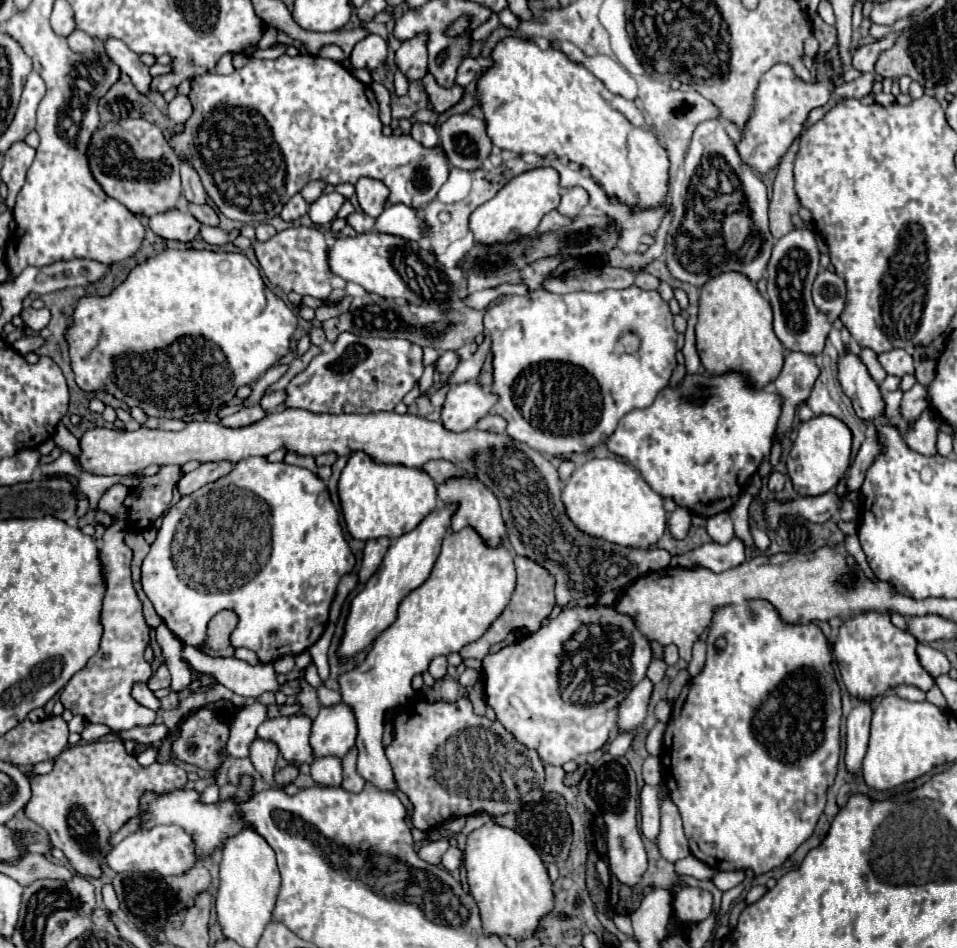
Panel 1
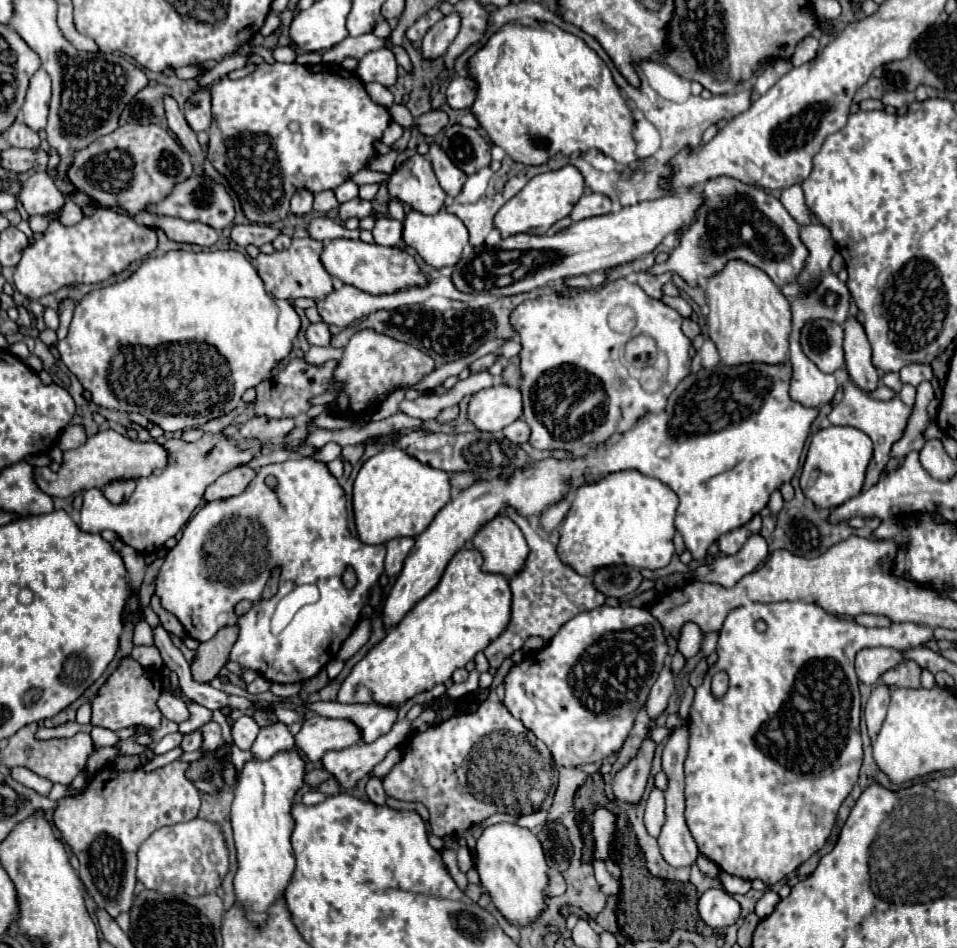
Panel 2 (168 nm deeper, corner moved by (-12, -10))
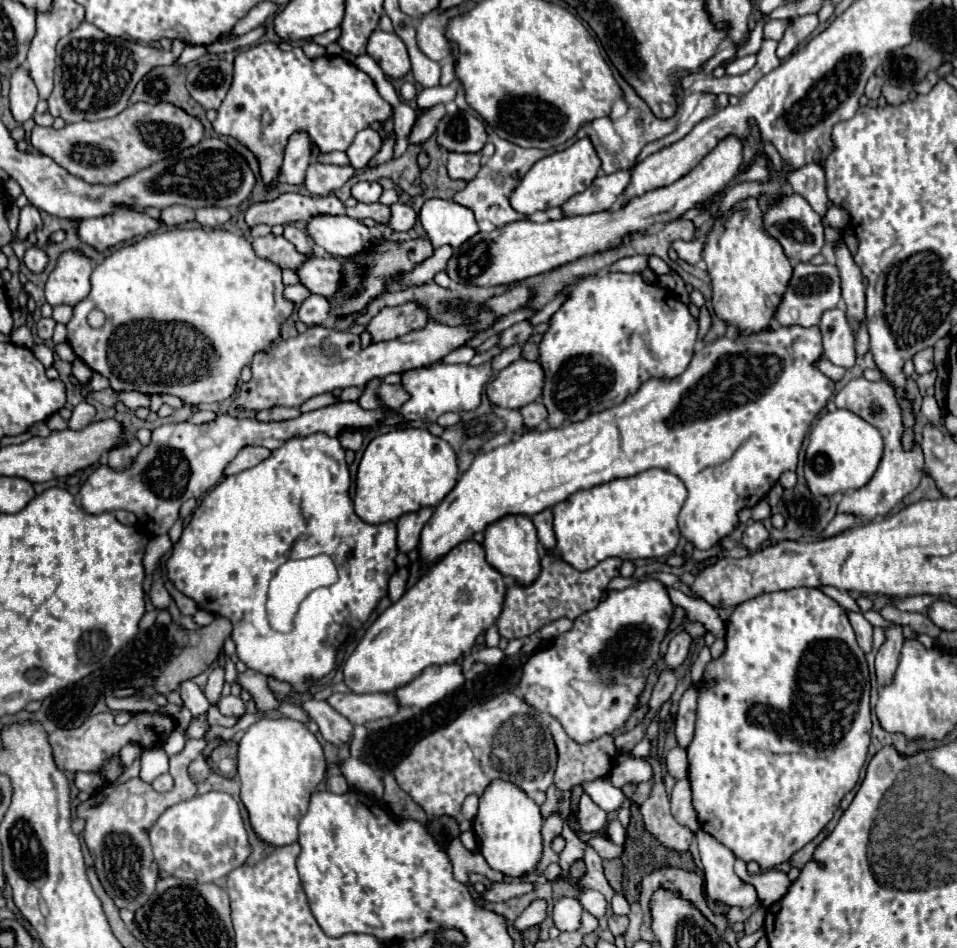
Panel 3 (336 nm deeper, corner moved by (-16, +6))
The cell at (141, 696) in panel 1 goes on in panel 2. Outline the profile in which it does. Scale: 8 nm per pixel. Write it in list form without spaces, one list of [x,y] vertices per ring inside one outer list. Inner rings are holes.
[[[162,692],[158,698],[158,708],[162,712],[164,718],[172,720],[172,722],[184,722],[188,718],[188,708],[186,702],[182,702],[180,698],[176,698],[172,692]]]

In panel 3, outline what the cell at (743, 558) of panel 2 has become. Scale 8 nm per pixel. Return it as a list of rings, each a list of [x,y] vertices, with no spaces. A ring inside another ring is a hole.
[[[750,522],[744,530],[744,536],[742,536],[742,544],[748,548],[748,550],[758,550],[766,540],[768,540],[768,530],[764,528],[762,522]]]

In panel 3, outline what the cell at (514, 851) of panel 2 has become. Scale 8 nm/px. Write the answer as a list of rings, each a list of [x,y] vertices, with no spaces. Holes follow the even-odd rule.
[[[492,780],[480,796],[480,808],[472,820],[474,834],[480,840],[480,854],[494,868],[506,876],[524,876],[532,872],[542,856],[542,814],[538,804],[514,782]]]

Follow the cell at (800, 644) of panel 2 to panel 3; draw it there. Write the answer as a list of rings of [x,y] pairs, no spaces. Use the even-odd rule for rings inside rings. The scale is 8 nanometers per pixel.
[[[794,588],[794,590],[760,594],[752,600],[738,604],[730,620],[726,622],[726,650],[718,660],[712,660],[708,664],[704,676],[708,680],[712,678],[716,684],[712,688],[700,690],[694,740],[688,746],[688,760],[690,760],[688,772],[690,772],[690,786],[692,786],[692,802],[698,812],[700,826],[704,832],[712,834],[724,846],[728,846],[736,854],[736,858],[742,858],[744,862],[754,860],[760,864],[762,870],[770,870],[786,862],[794,852],[798,852],[802,846],[814,840],[818,832],[832,820],[844,794],[850,792],[858,782],[860,768],[864,766],[864,760],[868,754],[872,728],[870,674],[868,674],[865,653],[856,644],[854,630],[848,624],[846,610],[842,606],[838,606],[832,598],[824,596],[818,588]]]

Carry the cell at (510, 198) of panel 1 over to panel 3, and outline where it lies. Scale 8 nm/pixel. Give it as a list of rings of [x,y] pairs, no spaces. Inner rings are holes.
[[[590,138],[576,140],[566,150],[554,152],[554,154],[538,160],[528,170],[528,174],[518,184],[518,188],[512,192],[510,204],[512,204],[512,208],[516,208],[518,212],[522,212],[526,216],[532,216],[538,210],[548,210],[552,206],[562,206],[568,198],[584,192],[588,188],[588,184],[592,184],[592,180],[596,178],[596,174],[600,170],[600,164],[602,162],[600,162]]]

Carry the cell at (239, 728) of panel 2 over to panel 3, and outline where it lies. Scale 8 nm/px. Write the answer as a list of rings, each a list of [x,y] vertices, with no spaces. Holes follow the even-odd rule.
[[[222,696],[216,702],[216,708],[224,714],[224,716],[242,716],[244,714],[244,702],[238,696]]]

